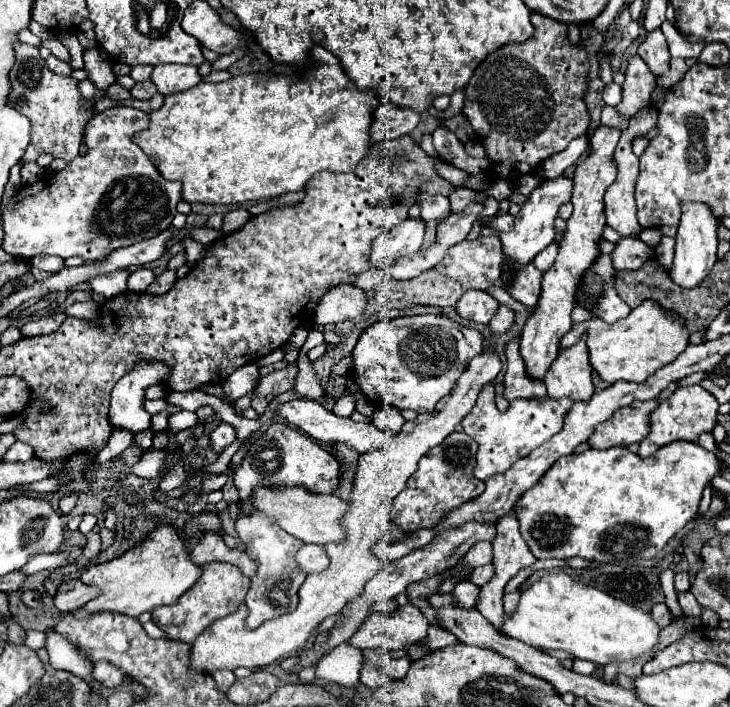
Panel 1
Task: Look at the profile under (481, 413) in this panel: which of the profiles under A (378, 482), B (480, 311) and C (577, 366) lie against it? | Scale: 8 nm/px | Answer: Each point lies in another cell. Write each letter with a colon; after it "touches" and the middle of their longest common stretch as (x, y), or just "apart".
A: touches (476, 400)
B: apart
C: touches (561, 398)

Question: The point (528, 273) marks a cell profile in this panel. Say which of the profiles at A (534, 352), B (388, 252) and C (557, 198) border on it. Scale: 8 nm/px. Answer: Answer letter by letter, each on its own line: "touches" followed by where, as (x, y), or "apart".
A: touches (541, 289)
B: apart
C: touches (517, 271)

